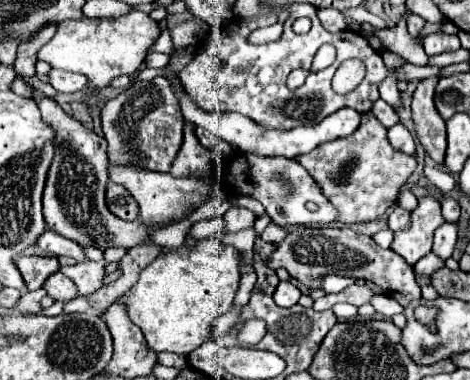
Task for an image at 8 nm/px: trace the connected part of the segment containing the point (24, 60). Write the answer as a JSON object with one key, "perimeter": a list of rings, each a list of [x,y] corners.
{"perimeter":[[[50,25],[42,31],[38,31],[38,37],[32,39],[30,43],[24,43],[24,45],[18,45],[18,59],[16,59],[16,73],[18,76],[32,77],[36,75],[34,71],[34,65],[36,65],[36,53],[40,51],[40,47],[56,33],[56,25]]]}

